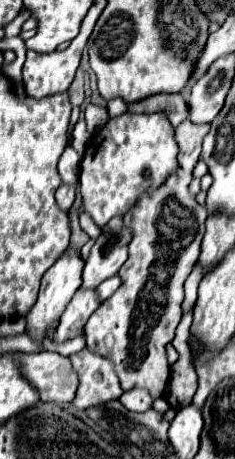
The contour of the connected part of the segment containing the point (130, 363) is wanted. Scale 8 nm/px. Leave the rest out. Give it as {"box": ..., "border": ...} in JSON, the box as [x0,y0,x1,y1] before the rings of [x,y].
{"box":[84,121,210,399],"border":[[[182,121],[182,125],[176,127],[176,141],[180,147],[178,169],[174,171],[174,177],[168,177],[156,191],[144,193],[138,199],[138,205],[130,209],[126,225],[132,227],[134,239],[130,241],[130,257],[120,269],[122,285],[96,309],[94,315],[90,315],[84,327],[86,347],[114,361],[122,389],[130,391],[140,387],[154,399],[166,395],[170,381],[166,345],[172,343],[182,319],[182,285],[198,261],[204,237],[208,211],[204,205],[196,203],[188,185],[192,181],[192,169],[200,159],[202,139],[208,129],[210,125],[194,125],[190,121]]]}

